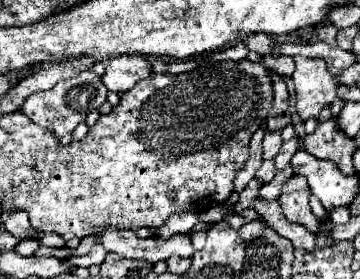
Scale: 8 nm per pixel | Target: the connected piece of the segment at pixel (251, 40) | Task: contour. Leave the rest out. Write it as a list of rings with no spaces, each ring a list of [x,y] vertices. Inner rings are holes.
[[[255,34],[255,36],[249,36],[247,40],[245,40],[245,44],[247,44],[247,48],[251,50],[251,52],[257,52],[257,54],[275,54],[273,50],[271,50],[271,38],[267,36],[267,34]]]

